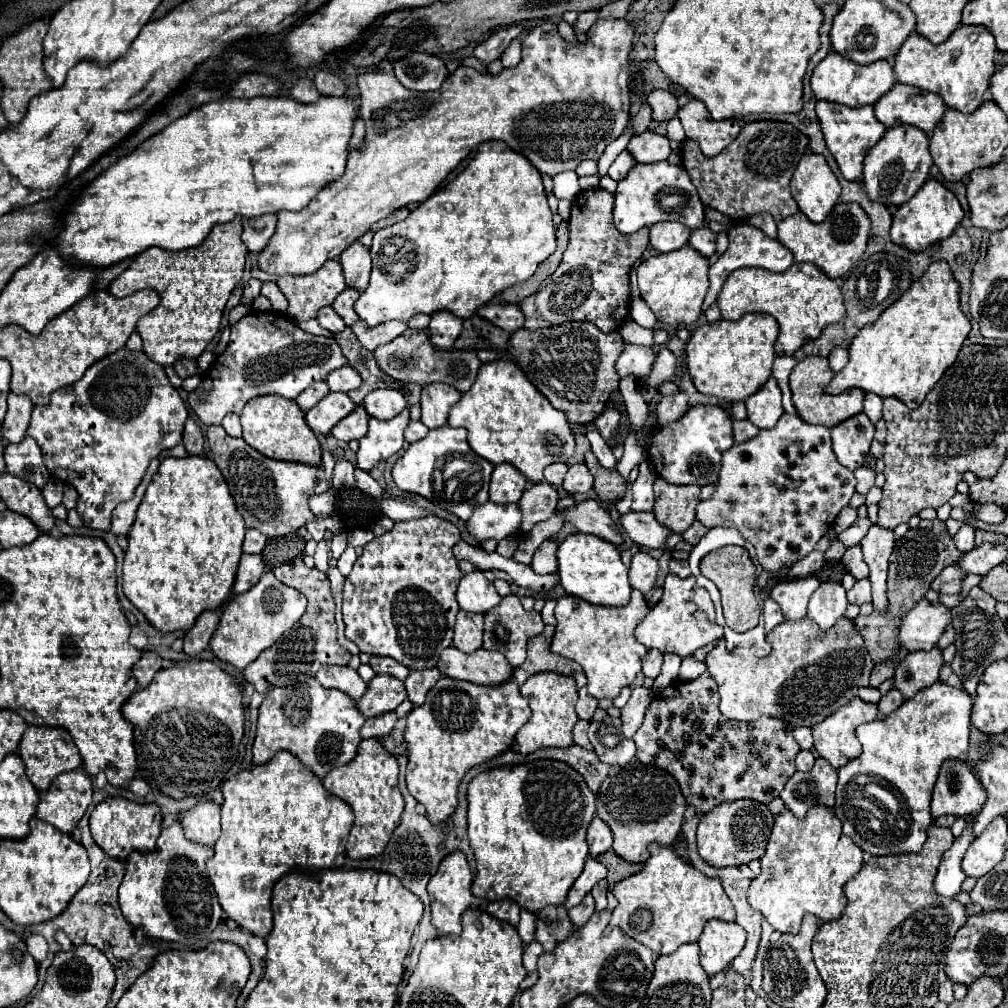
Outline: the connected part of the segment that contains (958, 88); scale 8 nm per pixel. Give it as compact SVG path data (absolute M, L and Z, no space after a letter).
M962 24L946 42L938 46L920 34L910 34L894 58L894 72L898 82L934 92L942 96L948 108L954 108L962 114L972 114L984 102L984 92L988 90L990 78L996 72L994 54L996 42L986 26Z

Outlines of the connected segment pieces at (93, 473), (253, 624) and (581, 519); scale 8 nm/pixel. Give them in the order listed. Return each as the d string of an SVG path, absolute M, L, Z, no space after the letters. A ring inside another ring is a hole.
M122 348L92 364L82 380L54 392L50 404L34 406L28 436L32 436L42 448L50 474L76 488L76 510L84 518L84 524L92 530L108 532L112 510L134 496L134 490L142 482L150 460L156 458L162 450L180 444L186 418L186 404L182 402L178 390L170 384L164 368L160 364L154 364L154 360L150 360L144 352Z
M268 570L260 582L244 592L234 596L222 610L220 624L210 640L210 648L218 660L234 666L238 672L244 670L250 662L258 658L258 654L270 648L290 626L294 626L306 610L306 596L294 588L286 588L276 580L274 572Z
M584 500L578 506L572 506L562 512L562 518L578 528L578 532L594 534L598 538L608 540L614 546L622 546L622 530L614 524L610 514L596 502L596 500Z

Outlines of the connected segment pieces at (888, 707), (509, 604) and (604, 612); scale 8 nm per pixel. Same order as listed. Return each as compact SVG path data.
M892 688L892 690L890 690L886 696L882 696L880 702L878 702L880 716L888 716L888 714L892 714L904 700L906 700L906 698L900 694L900 690L898 690L898 688Z
M510 594L504 596L502 602L492 608L490 612L486 612L486 624L484 624L484 646L486 650L498 650L502 652L508 662L512 664L512 668L520 666L526 660L526 642L532 636L538 636L538 632L544 630L544 622L540 618L540 614L536 610L526 612L518 600L518 596Z
M632 590L632 598L626 606L594 606L574 596L562 596L556 600L556 634L552 650L564 658L578 662L588 678L588 692L594 698L614 700L624 686L630 686L642 668L642 656L646 648L636 640L634 630L648 614L642 592Z

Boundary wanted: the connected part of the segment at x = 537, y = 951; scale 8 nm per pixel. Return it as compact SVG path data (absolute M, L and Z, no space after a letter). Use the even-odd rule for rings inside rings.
M536 940L526 946L526 950L524 950L524 968L526 968L528 972L534 972L534 970L536 970L536 962L538 962L538 956L540 956L542 952L544 952L544 950L542 950L542 944L538 944Z

